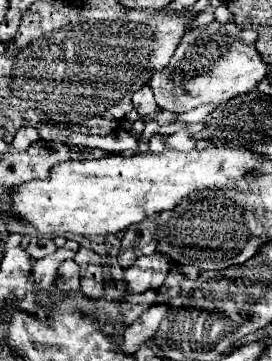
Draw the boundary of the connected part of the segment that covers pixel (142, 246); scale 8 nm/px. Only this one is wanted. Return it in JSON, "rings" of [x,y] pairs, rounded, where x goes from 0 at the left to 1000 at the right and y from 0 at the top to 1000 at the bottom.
{"rings":[[[544,601],[529,618],[485,623],[456,640],[441,701],[434,701],[434,729],[449,745],[478,740],[493,717],[515,712],[515,701],[551,706],[574,701],[574,657],[566,657],[566,607]]]}

